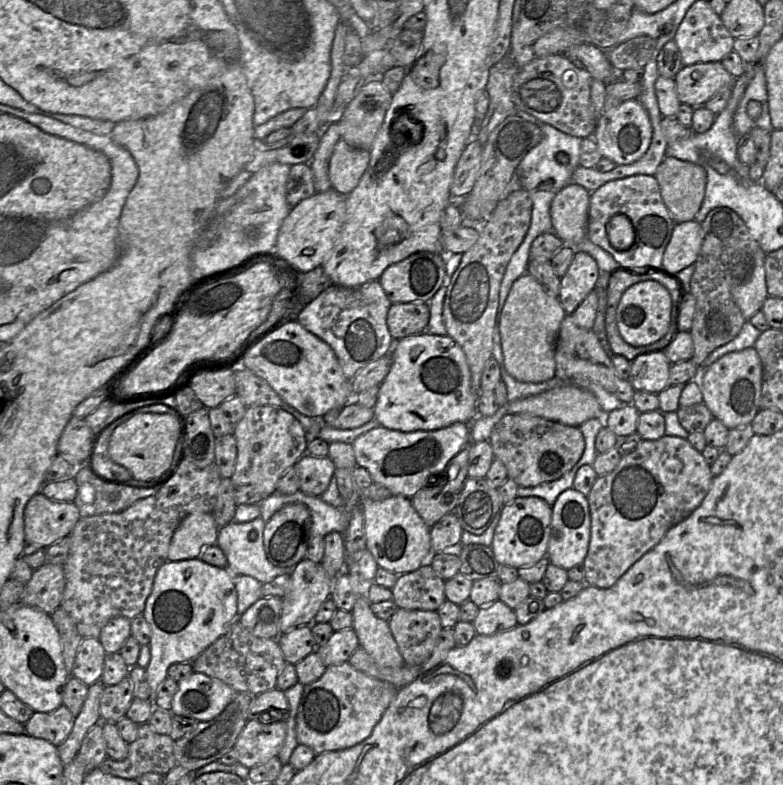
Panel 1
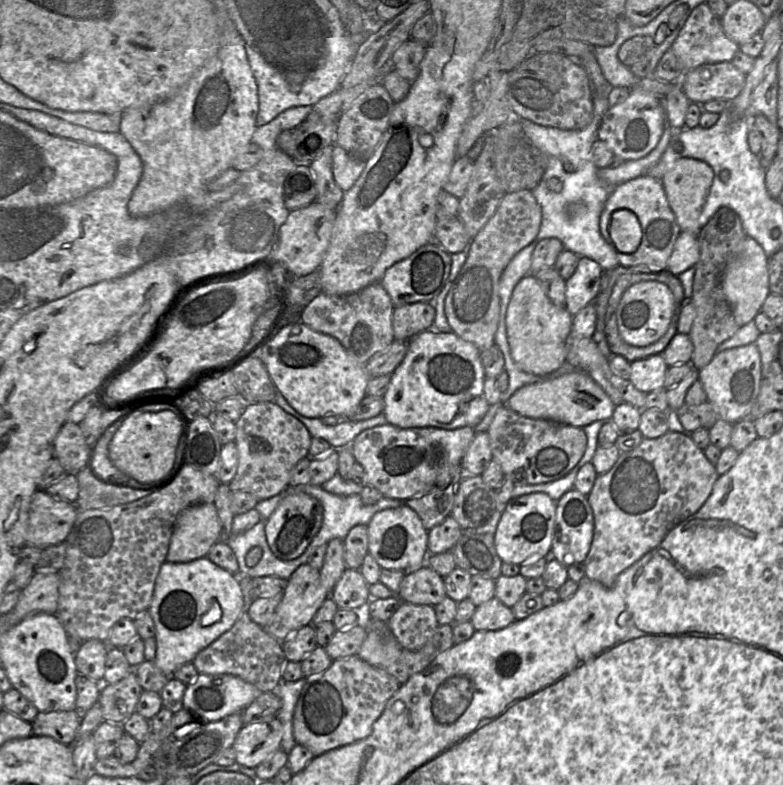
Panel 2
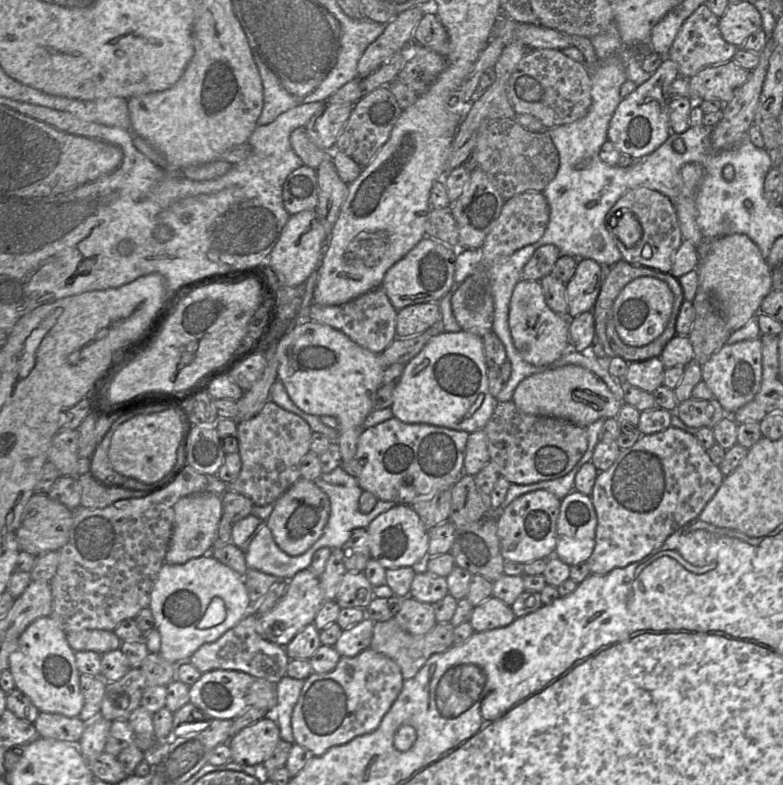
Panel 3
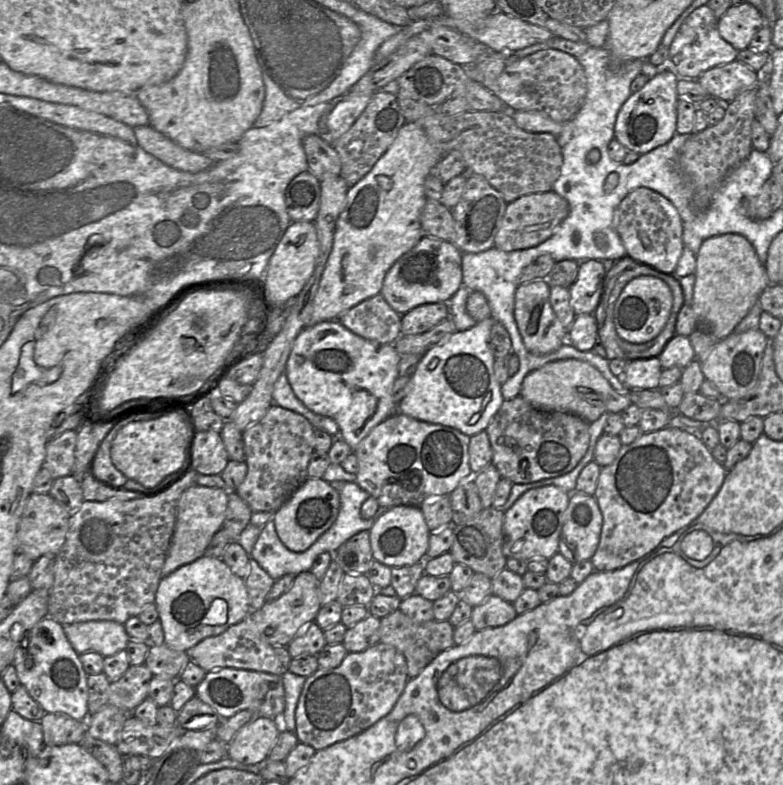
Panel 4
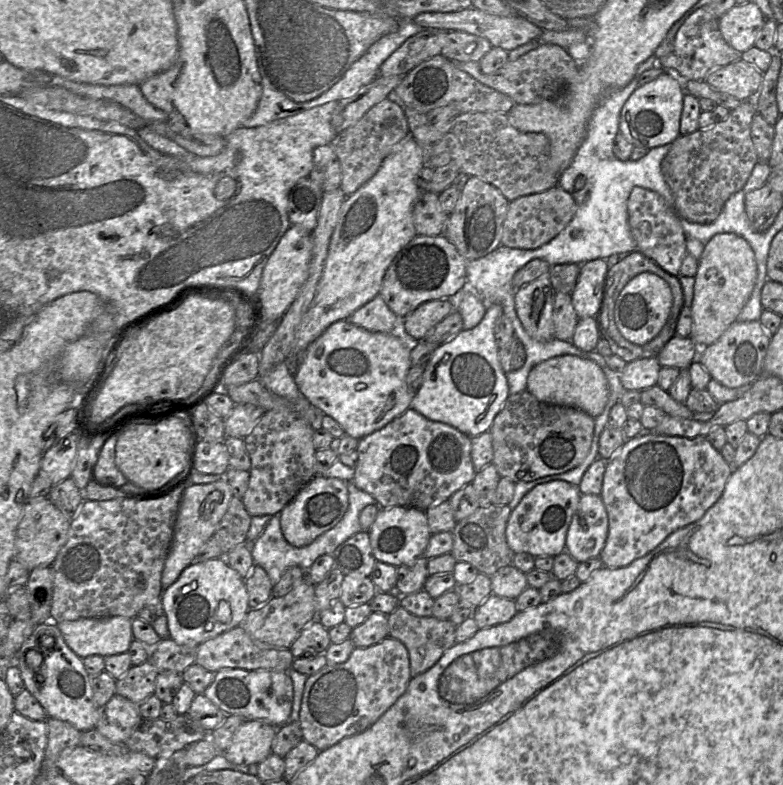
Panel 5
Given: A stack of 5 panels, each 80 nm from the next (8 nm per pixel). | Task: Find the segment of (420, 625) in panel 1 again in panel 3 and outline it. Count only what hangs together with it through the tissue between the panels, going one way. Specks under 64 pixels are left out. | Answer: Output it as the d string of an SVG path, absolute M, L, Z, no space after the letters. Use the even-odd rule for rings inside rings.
M410 596L403 598L394 619L403 630L414 635L426 634L437 623L433 605Z

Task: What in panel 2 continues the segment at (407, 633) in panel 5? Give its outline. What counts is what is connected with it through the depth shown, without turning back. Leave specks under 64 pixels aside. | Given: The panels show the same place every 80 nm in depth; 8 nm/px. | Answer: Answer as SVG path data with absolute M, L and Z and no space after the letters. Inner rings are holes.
M439 625L419 650L408 650L402 647L385 626L384 630L369 630L367 636L358 650L358 657L372 666L385 670L397 679L400 684L405 683L411 676L425 669L439 654L454 645L452 625Z

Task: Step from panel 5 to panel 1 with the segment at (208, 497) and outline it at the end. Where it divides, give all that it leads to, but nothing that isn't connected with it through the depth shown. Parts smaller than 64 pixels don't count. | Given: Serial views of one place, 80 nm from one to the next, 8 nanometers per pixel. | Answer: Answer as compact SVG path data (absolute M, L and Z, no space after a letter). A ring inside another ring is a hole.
M213 513L189 514L172 536L168 561L199 558L204 548L216 544L218 530Z

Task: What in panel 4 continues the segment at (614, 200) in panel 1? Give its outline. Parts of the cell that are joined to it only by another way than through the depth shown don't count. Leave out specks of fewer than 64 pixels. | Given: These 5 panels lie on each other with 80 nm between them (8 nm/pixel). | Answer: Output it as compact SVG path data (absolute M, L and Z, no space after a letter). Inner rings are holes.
M647 187L636 188L614 210L612 225L622 240L627 256L662 273L674 273L684 248L683 222L667 198Z

